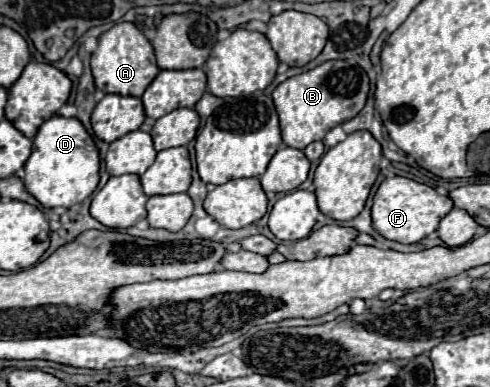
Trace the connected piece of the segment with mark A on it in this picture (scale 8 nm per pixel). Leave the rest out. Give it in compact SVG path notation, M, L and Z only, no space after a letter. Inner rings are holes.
M117 22L113 28L99 36L99 46L91 54L91 70L95 86L101 92L121 94L121 96L143 96L145 88L159 74L151 42L133 22Z

